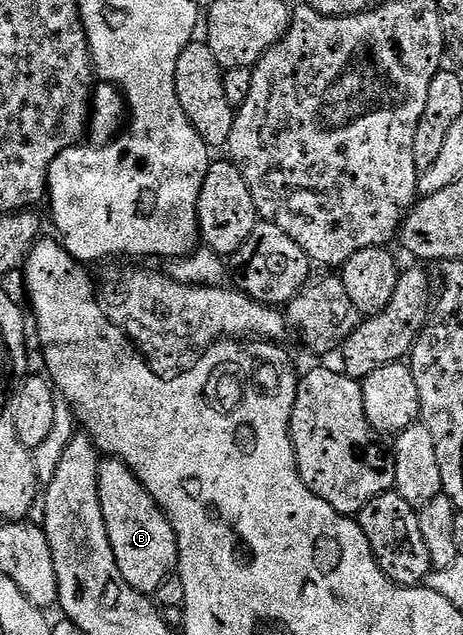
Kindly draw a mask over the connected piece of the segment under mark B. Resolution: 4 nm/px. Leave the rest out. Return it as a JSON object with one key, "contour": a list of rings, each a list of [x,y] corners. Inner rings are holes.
{"contour":[[[106,456],[99,461],[98,491],[100,512],[104,512],[104,524],[108,528],[108,540],[112,544],[120,576],[128,580],[133,590],[153,596],[167,576],[175,573],[180,562],[176,534],[172,532],[170,521],[138,477],[119,458]]]}

